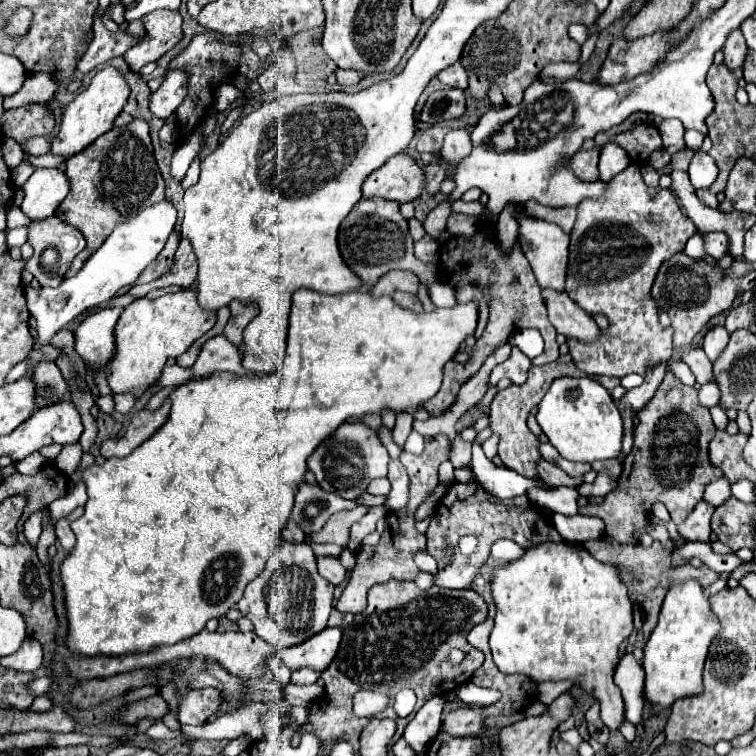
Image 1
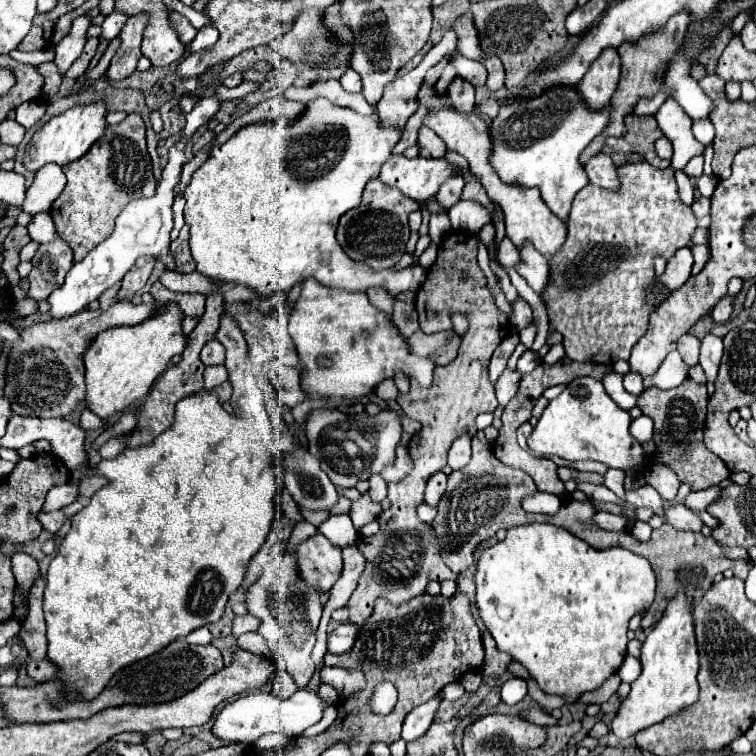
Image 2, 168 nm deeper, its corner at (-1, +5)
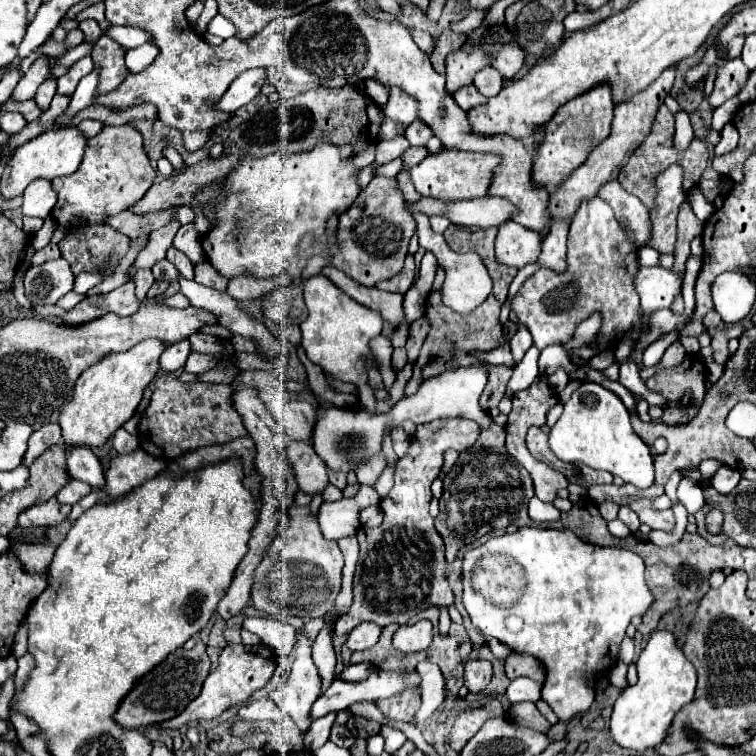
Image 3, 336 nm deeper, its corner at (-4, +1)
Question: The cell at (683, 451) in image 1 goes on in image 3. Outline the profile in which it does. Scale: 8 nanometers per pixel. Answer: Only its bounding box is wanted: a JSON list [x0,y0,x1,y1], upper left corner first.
[646,354,706,424]

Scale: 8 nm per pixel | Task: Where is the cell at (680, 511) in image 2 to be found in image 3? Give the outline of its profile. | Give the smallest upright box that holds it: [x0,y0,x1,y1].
[630,498,674,532]

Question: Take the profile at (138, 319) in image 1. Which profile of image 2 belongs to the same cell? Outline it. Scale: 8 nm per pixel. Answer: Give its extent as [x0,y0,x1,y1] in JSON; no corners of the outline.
[83,302,187,420]

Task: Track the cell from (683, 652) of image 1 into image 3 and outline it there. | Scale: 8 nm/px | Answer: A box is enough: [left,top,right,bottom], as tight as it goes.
[610,630,696,752]

